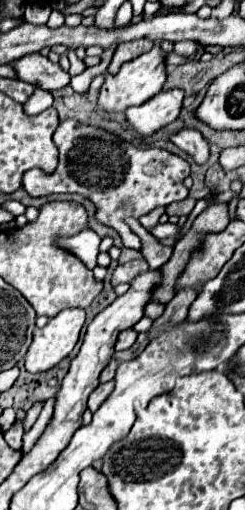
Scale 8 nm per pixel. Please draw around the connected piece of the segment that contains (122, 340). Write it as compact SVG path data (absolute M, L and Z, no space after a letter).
M127 328L127 330L123 330L123 332L119 334L117 344L115 344L115 350L127 350L127 348L133 346L135 340L137 340L137 332L135 332L133 328Z

